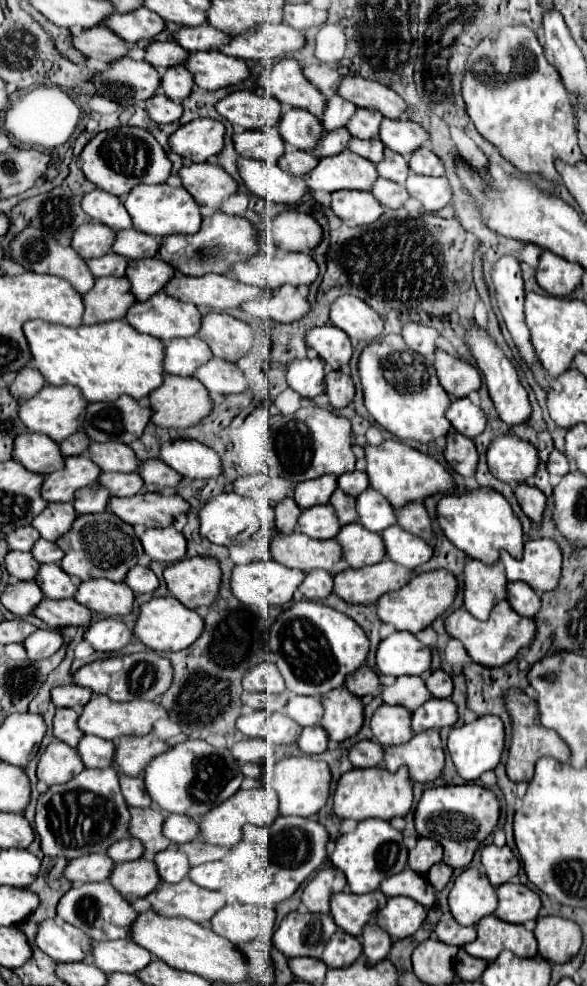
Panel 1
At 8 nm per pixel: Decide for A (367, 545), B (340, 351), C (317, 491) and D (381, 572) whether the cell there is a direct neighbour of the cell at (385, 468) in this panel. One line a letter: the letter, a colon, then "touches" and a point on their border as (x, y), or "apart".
A: apart
B: apart
C: apart
D: apart

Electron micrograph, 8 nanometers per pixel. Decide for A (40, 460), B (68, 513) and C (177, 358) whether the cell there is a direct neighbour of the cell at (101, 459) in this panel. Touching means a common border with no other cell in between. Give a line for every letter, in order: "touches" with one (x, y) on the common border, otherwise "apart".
A: apart
B: apart
C: apart

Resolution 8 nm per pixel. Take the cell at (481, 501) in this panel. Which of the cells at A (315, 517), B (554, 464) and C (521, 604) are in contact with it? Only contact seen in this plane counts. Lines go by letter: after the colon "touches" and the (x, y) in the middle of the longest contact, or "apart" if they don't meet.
A: apart
B: apart
C: apart

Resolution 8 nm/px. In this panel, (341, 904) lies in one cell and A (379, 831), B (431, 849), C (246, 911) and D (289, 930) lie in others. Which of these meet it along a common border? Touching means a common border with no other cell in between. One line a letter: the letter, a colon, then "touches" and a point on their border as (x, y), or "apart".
A: touches (362, 893)
B: apart
C: apart
D: touches (333, 920)

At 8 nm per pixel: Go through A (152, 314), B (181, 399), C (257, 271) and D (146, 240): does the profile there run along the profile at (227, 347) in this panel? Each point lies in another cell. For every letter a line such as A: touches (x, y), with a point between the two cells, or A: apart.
A: touches (200, 324)
B: apart
C: apart
D: apart

